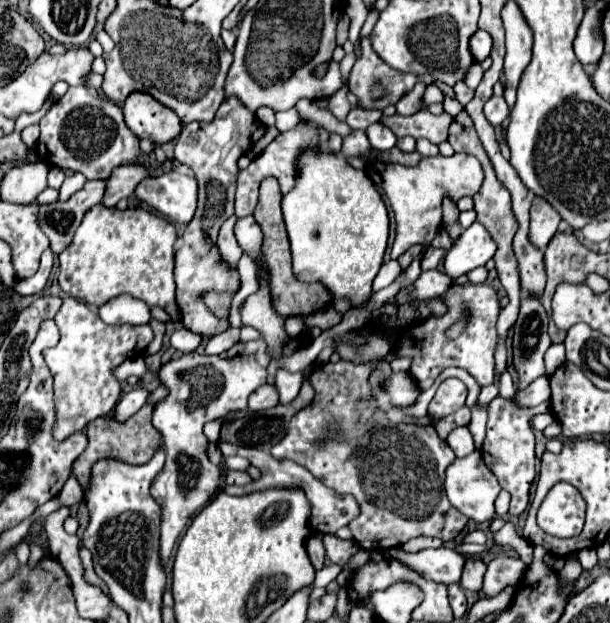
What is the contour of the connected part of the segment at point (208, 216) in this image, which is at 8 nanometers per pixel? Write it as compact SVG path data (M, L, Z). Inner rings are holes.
M235 97L225 101L211 123L189 123L183 127L177 145L175 159L193 169L199 183L199 205L195 217L185 227L183 245L175 253L175 283L177 283L177 305L185 313L185 327L193 333L213 337L229 329L227 319L219 319L207 305L203 295L209 291L235 295L241 287L241 277L237 269L231 269L221 261L217 249L217 233L223 221L233 215L233 195L237 181L237 159L263 135L265 127L261 121L249 113Z

